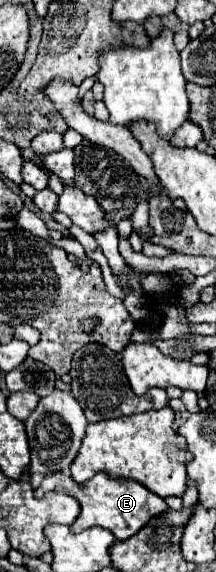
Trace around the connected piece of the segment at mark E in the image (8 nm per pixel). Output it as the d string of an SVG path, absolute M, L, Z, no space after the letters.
M52 474L50 478L44 478L44 482L34 490L34 496L42 498L50 490L66 492L68 496L72 496L80 502L82 522L76 522L80 532L86 528L92 528L92 526L102 526L102 528L110 530L116 536L116 540L126 540L126 538L134 536L138 530L142 530L142 526L148 524L150 518L160 516L162 512L168 510L166 502L160 496L146 490L142 484L138 484L134 480L112 480L106 474L96 474L94 488L88 488L88 492L86 492L86 486L76 484L70 478L70 474Z

